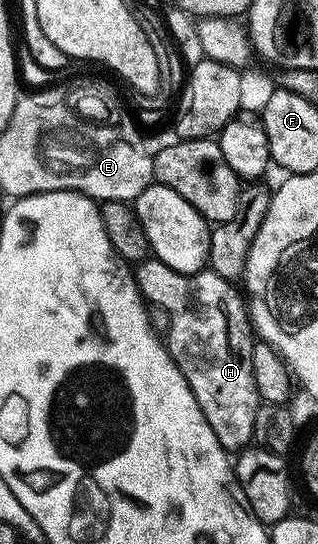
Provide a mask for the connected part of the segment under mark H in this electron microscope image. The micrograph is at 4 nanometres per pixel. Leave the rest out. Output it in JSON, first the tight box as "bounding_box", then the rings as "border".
{"bounding_box":[133,256,261,452],"border":[[[154,256],[138,263],[133,273],[144,299],[152,307],[160,306],[171,317],[167,338],[165,334],[165,345],[177,368],[181,368],[193,396],[197,396],[197,404],[201,412],[205,412],[205,420],[209,420],[209,428],[213,428],[223,449],[238,452],[250,447],[255,437],[255,421],[261,405],[253,376],[253,352],[257,342],[253,337],[248,303],[242,293],[239,295],[235,291],[236,283],[232,279],[217,276],[217,272],[210,268],[198,270],[196,274],[182,274]]]}

